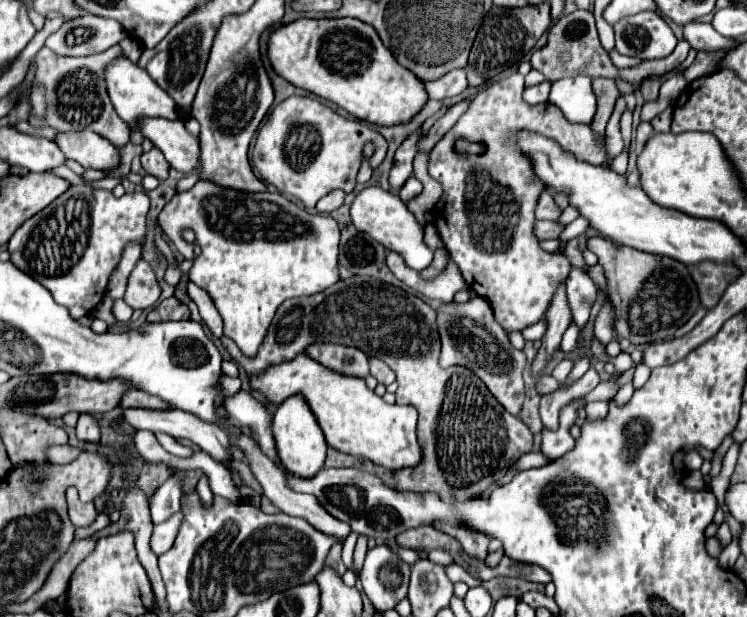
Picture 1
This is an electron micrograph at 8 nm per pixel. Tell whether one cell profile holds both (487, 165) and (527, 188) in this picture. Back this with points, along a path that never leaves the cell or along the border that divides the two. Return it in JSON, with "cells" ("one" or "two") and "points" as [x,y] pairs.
{"cells":"one","points":[[507,178]]}

